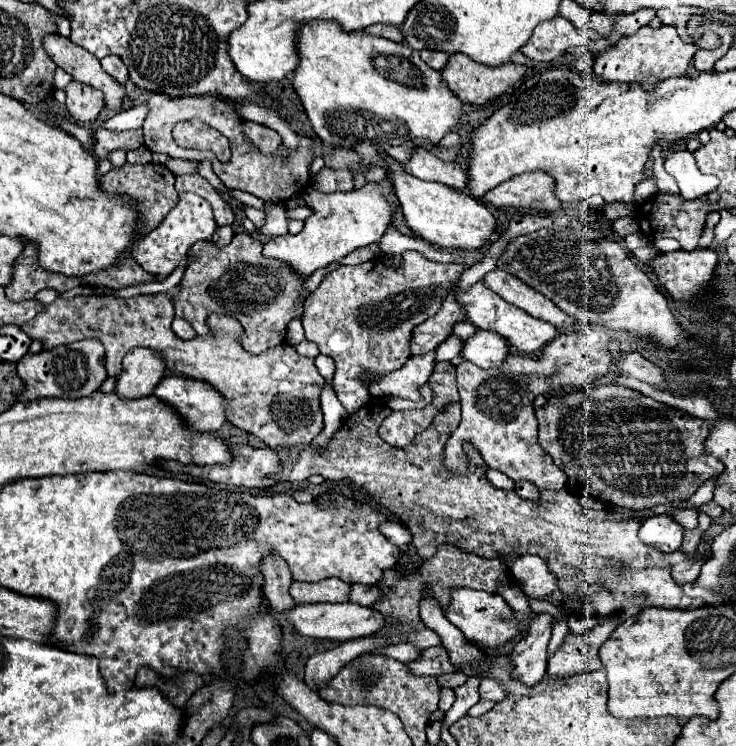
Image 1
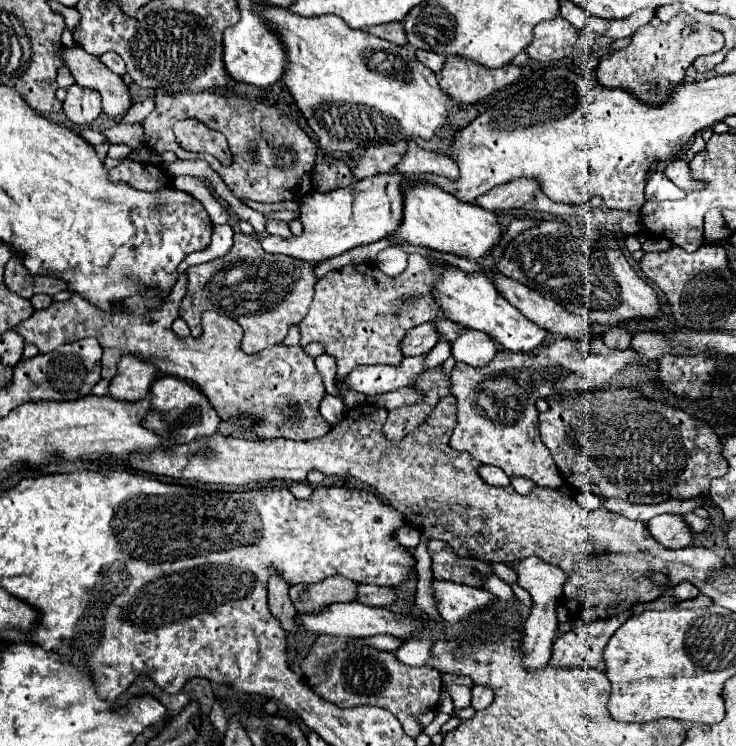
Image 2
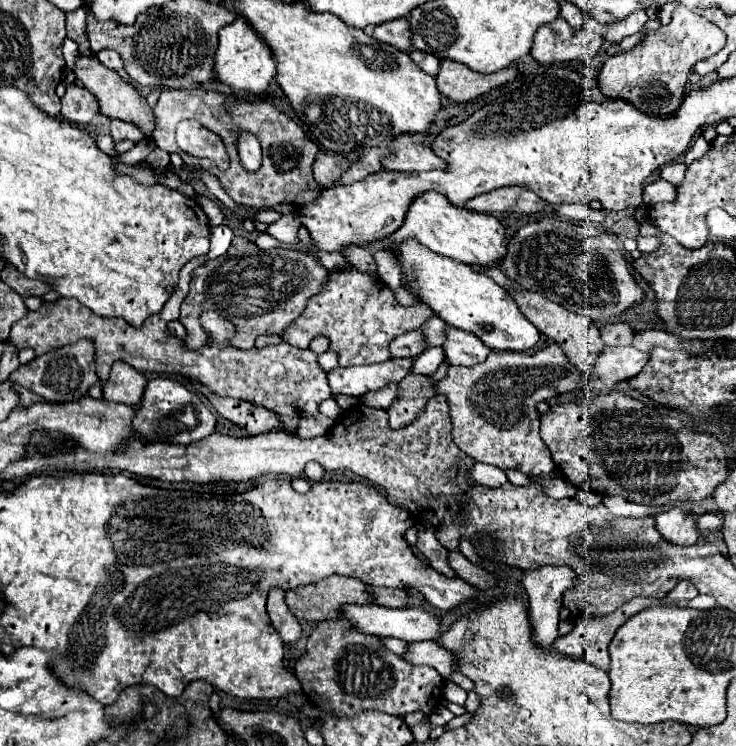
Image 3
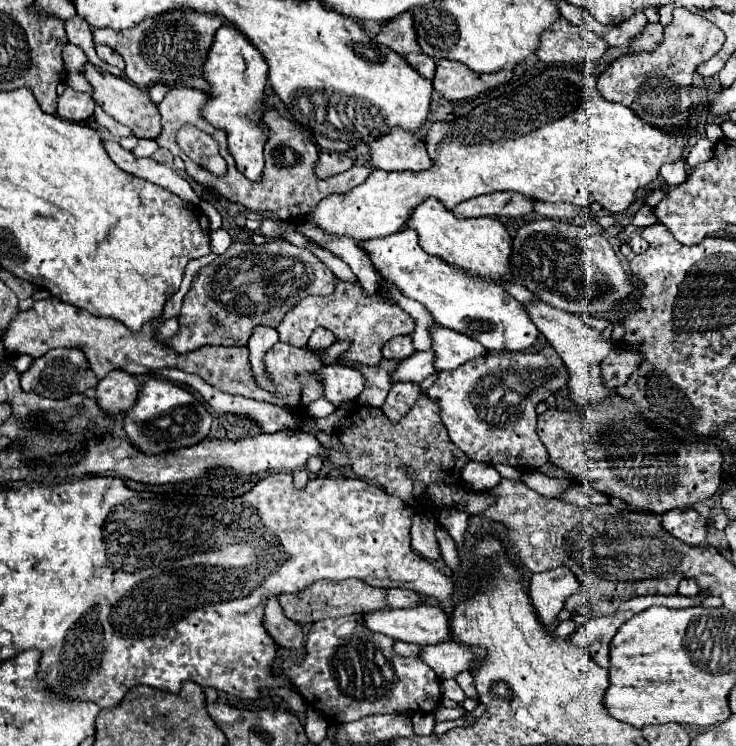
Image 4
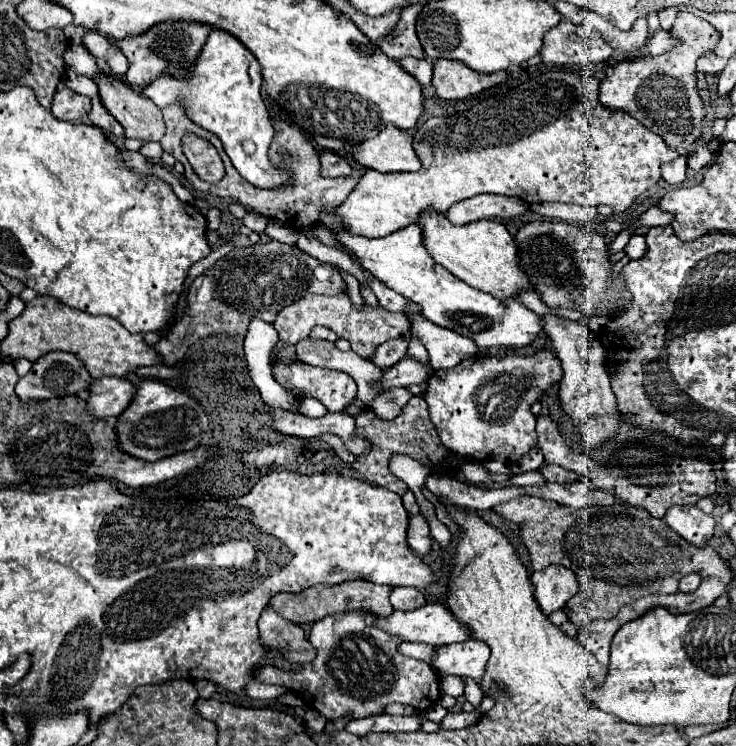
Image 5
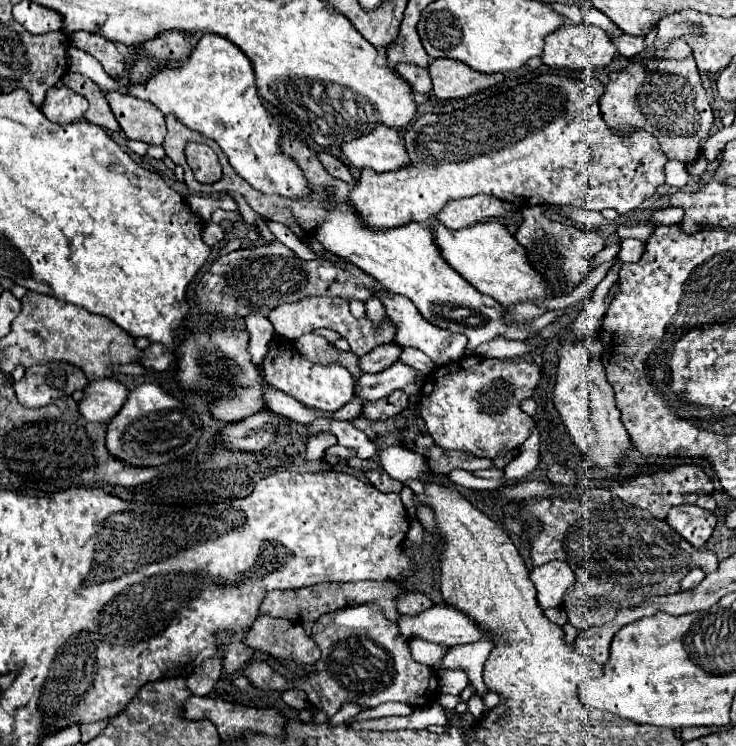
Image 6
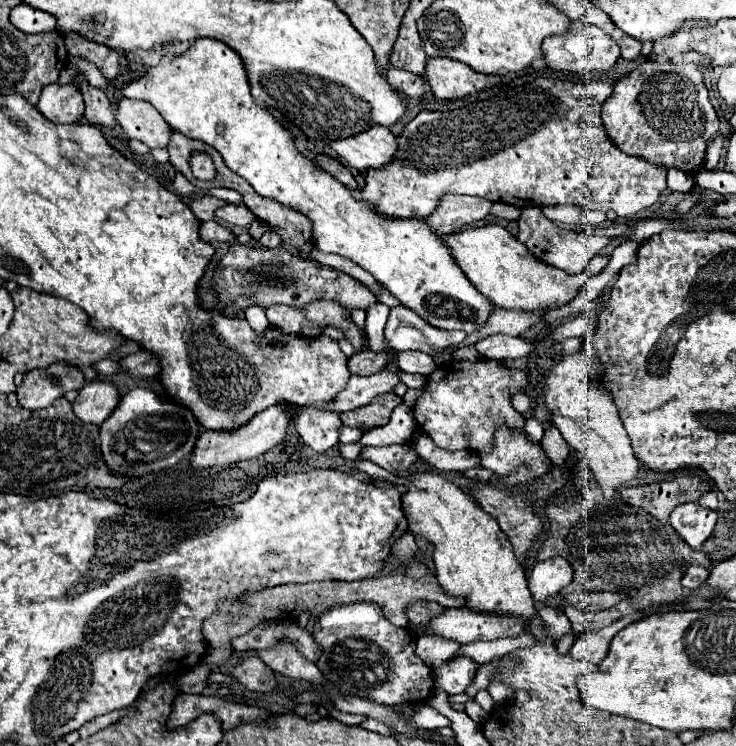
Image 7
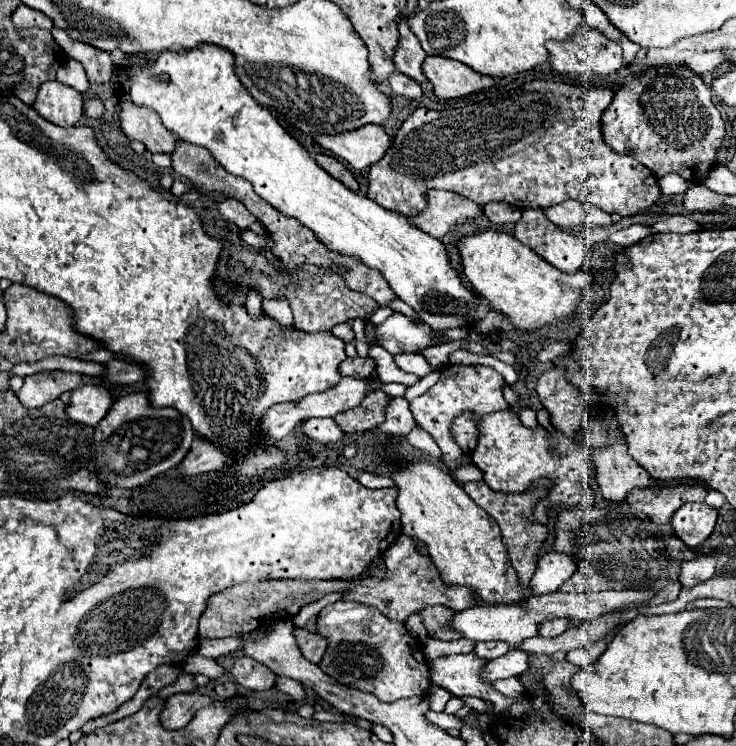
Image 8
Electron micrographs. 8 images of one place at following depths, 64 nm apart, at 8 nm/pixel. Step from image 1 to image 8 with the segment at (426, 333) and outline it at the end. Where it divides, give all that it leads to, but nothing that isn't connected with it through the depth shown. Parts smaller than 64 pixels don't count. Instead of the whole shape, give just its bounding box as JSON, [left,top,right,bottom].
[340,356,376,378]

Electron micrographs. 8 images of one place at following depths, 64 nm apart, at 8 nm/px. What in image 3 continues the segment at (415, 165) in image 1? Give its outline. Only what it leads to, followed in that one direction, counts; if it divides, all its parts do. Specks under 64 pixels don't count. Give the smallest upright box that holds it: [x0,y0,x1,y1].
[384,136,448,172]

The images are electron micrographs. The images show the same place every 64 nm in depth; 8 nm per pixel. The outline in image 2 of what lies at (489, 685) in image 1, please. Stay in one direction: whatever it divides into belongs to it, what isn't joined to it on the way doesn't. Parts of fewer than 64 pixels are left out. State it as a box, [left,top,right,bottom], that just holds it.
[472,684,494,710]

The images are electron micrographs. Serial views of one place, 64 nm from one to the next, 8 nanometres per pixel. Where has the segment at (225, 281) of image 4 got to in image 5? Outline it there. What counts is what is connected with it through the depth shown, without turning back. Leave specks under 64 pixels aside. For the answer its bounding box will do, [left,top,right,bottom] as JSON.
[154,240,346,366]

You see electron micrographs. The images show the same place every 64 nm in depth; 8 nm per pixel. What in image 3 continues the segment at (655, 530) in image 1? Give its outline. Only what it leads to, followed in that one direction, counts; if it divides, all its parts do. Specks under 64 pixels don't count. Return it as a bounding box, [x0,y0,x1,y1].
[654,508,698,546]

